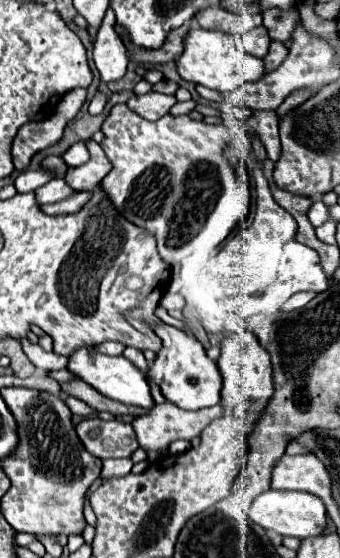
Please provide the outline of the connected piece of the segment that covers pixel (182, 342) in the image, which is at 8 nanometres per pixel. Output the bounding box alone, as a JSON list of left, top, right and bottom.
[147,325,221,411]

